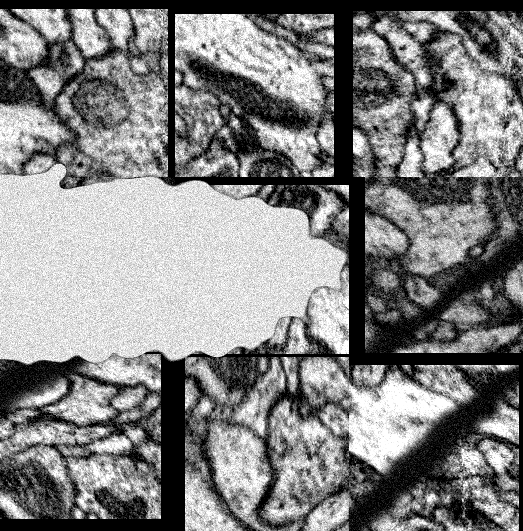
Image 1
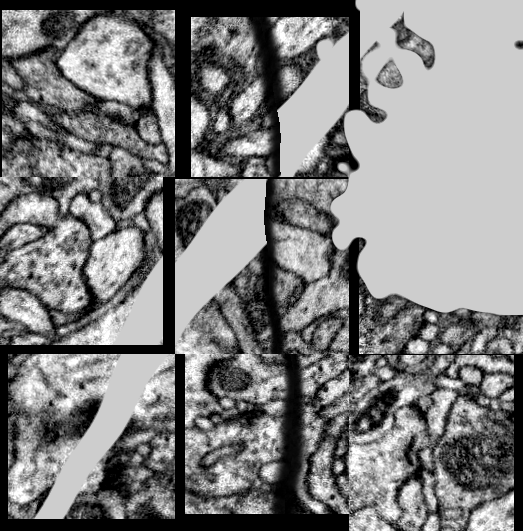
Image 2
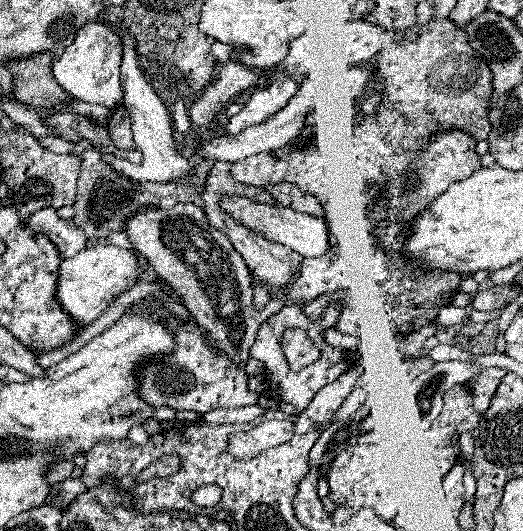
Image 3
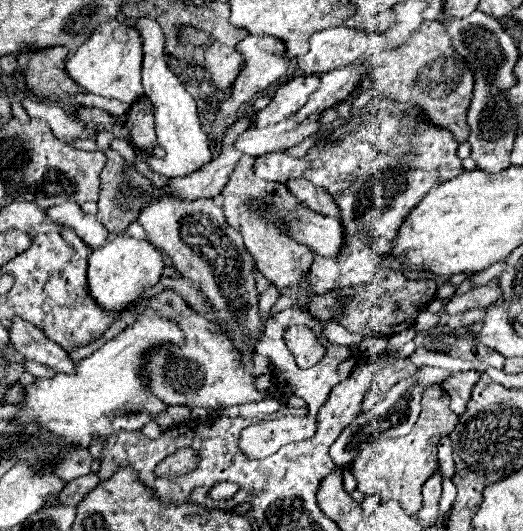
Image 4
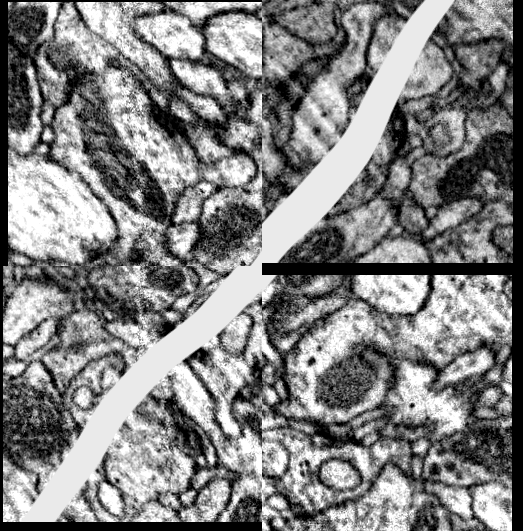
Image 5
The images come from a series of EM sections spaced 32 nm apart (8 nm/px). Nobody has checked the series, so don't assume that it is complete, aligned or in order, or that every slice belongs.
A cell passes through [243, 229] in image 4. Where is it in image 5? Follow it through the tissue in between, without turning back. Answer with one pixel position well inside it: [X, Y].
[237, 226]

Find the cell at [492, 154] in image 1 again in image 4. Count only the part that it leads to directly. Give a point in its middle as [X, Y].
[398, 468]

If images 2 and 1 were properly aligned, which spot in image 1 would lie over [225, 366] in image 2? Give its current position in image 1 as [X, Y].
[319, 343]

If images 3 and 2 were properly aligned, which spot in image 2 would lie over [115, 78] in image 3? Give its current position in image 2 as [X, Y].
[138, 75]

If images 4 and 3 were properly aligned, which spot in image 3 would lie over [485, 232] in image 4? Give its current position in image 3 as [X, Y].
[510, 226]

